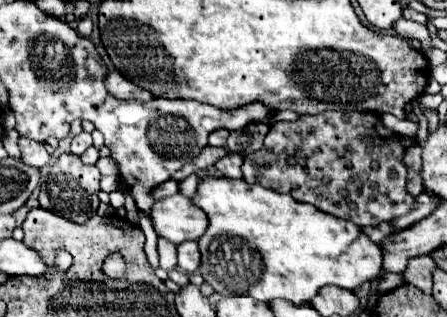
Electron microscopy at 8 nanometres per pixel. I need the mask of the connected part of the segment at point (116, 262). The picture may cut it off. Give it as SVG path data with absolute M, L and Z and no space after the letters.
M115 252L115 254L111 254L111 256L105 260L105 266L103 266L105 274L109 274L109 276L113 276L113 278L121 276L123 268L125 268L125 264L123 264L123 258L121 258L117 252Z

